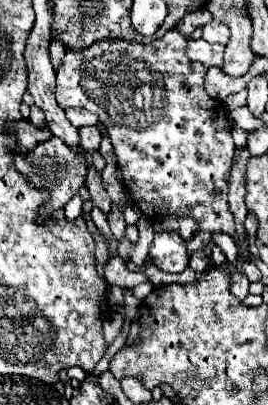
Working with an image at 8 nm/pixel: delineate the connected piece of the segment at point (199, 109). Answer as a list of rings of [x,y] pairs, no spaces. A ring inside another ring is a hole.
[[[169,30],[163,38],[159,40],[153,40],[151,44],[143,46],[143,44],[137,44],[137,42],[129,42],[129,40],[113,40],[113,38],[107,38],[107,40],[101,40],[101,42],[95,42],[87,48],[69,48],[63,56],[63,62],[61,66],[57,68],[57,86],[55,86],[55,100],[61,108],[69,108],[69,106],[81,106],[93,114],[97,114],[99,122],[105,124],[105,128],[109,130],[111,134],[111,144],[113,144],[113,150],[115,150],[115,156],[117,156],[117,164],[121,168],[121,174],[123,174],[123,184],[127,186],[129,194],[131,194],[131,200],[133,202],[149,202],[149,204],[137,204],[141,212],[145,212],[149,218],[153,218],[153,214],[173,214],[173,216],[191,216],[199,222],[199,230],[195,232],[195,236],[191,240],[187,240],[187,250],[189,252],[195,252],[203,246],[207,246],[211,242],[211,234],[213,232],[223,232],[223,234],[229,234],[233,236],[233,240],[237,240],[237,234],[235,234],[235,218],[229,210],[229,204],[227,204],[227,176],[229,176],[229,168],[231,168],[231,160],[233,160],[233,152],[235,152],[235,144],[233,144],[233,138],[231,138],[231,124],[227,120],[227,114],[217,114],[217,108],[219,104],[215,100],[211,100],[211,108],[209,108],[209,96],[203,88],[203,76],[207,74],[207,66],[199,64],[197,62],[197,70],[193,68],[191,60],[187,58],[187,38],[177,32],[177,30]]]

